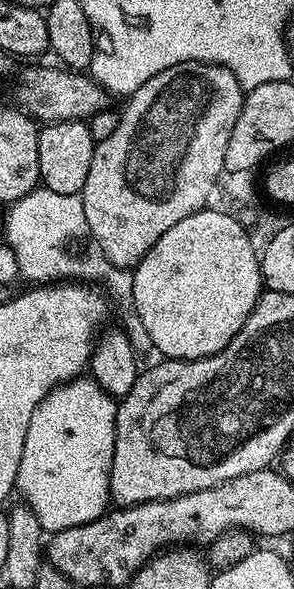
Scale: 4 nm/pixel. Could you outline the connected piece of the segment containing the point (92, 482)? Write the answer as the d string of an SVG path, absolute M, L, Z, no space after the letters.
M93 377L71 379L40 401L24 437L16 487L26 498L25 506L36 513L43 532L72 529L106 514L117 412L115 396L102 390Z

